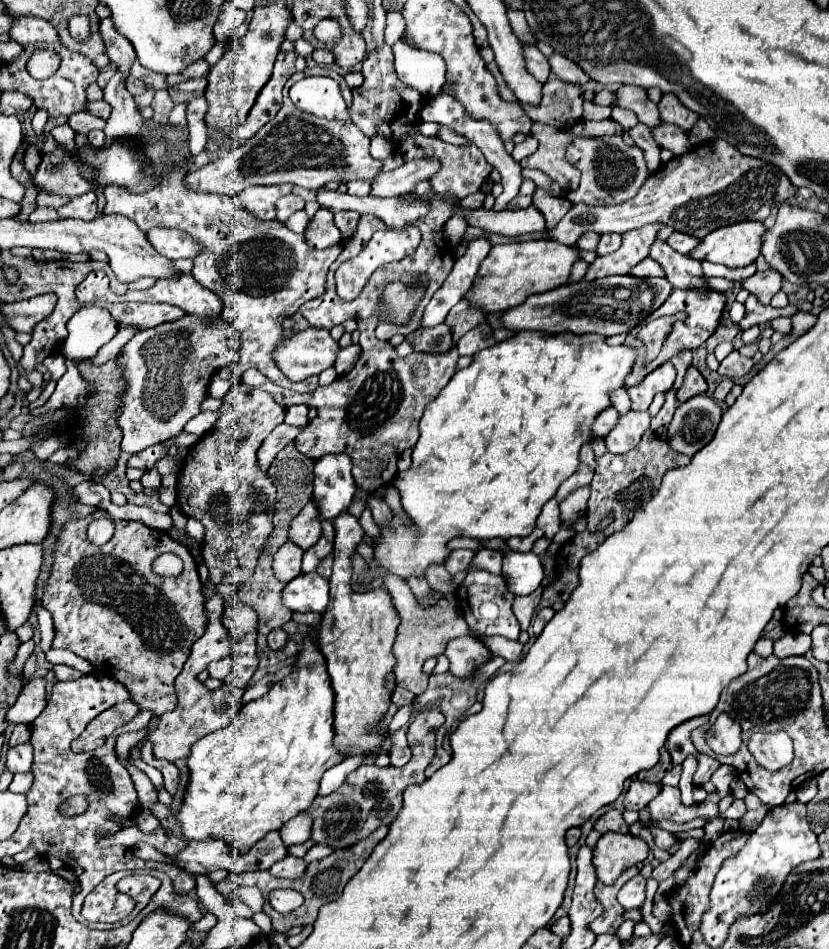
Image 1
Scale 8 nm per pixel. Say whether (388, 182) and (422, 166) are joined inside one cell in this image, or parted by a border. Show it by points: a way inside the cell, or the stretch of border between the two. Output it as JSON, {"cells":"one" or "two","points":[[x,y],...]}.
{"cells":"one","points":[[390,186],[417,174]]}

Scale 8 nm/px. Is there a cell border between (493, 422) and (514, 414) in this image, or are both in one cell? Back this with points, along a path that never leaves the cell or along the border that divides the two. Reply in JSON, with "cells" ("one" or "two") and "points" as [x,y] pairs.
{"cells":"one","points":[[504,412]]}

